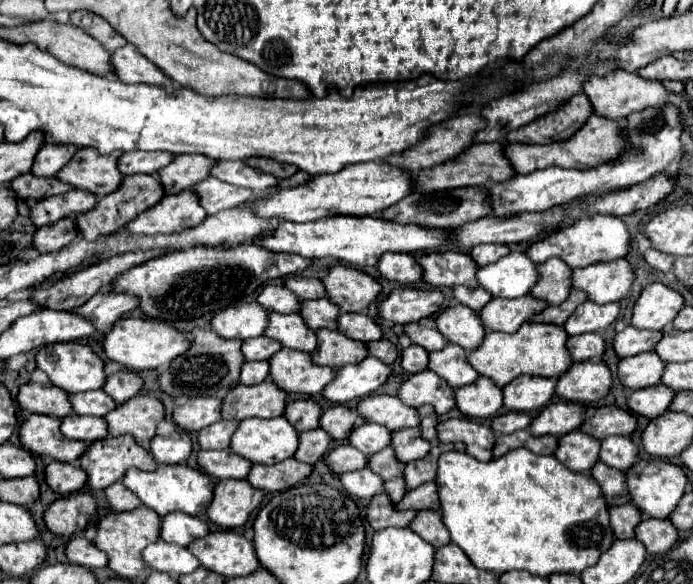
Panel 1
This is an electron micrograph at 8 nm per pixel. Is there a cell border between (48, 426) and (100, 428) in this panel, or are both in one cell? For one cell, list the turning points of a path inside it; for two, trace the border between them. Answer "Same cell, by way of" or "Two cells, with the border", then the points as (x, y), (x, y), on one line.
Two cells, with the border (61, 419), (60, 431), (66, 439), (78, 440), (81, 442), (88, 443)

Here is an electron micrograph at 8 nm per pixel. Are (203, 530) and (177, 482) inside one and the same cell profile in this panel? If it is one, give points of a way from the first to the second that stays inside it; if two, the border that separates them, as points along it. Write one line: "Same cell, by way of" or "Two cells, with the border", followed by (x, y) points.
Two cells, with the border (162, 517), (166, 516), (167, 514), (170, 514), (171, 512), (176, 511), (184, 512), (186, 515), (191, 515), (194, 517), (203, 516)

